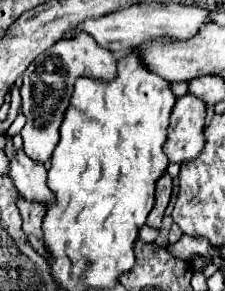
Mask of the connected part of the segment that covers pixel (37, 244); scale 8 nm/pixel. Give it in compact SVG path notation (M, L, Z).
M18 194L18 210L22 214L22 228L26 232L26 238L30 246L48 258L48 252L44 250L44 240L42 240L42 218L46 214L46 206L42 202L26 202L24 196Z

